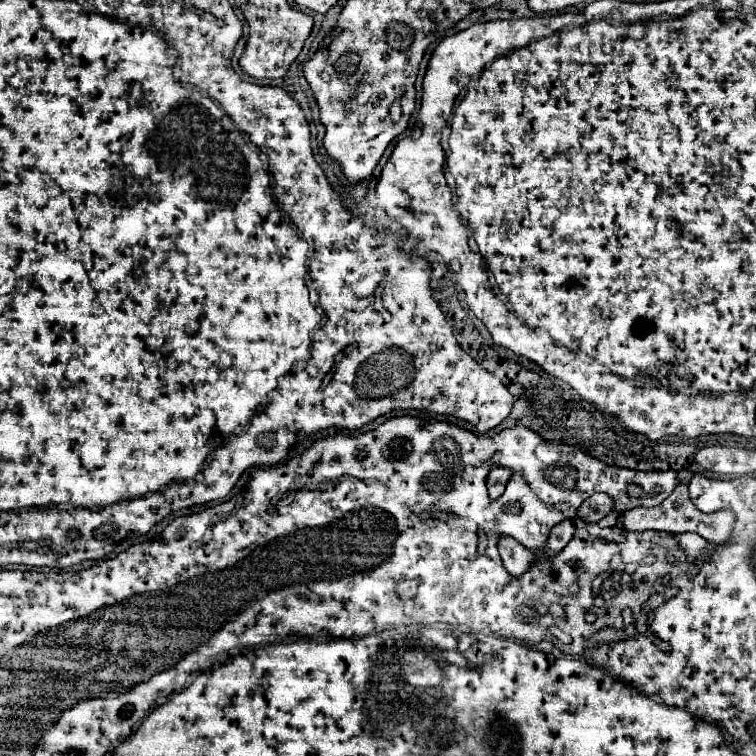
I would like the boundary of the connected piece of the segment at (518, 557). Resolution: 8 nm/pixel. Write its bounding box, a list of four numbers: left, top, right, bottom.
[498,538,535,576]

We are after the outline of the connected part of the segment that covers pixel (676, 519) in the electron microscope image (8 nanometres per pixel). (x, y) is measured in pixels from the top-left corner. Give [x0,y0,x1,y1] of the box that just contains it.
[622,470,734,544]

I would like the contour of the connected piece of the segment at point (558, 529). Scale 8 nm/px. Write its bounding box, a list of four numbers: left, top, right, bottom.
[544,520,574,558]

